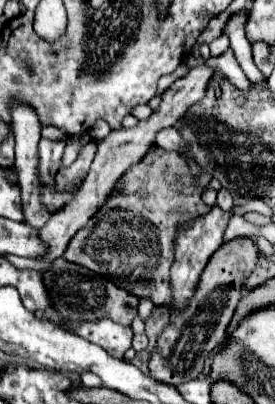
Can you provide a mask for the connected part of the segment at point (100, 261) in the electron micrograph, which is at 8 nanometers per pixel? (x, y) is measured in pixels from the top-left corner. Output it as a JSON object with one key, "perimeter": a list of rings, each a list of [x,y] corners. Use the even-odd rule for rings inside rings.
{"perimeter":[[[152,147],[140,163],[124,173],[122,179],[122,193],[114,195],[88,225],[74,235],[62,259],[82,265],[138,297],[150,297],[154,305],[168,305],[176,233],[184,223],[194,221],[194,217],[210,213],[210,207],[204,205],[200,195],[202,187],[212,177],[202,169],[196,179],[190,175],[184,157]]]}

